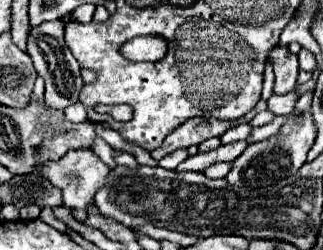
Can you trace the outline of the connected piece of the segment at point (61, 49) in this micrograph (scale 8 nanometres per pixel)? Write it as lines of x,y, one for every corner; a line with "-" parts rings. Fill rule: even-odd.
53,20
53,22
43,22
41,26
31,28
29,34
29,56
35,64
35,70
39,76
43,76
45,80
45,104
49,108
67,108
73,102
77,102
77,96
83,88
83,80
81,80
81,68
77,64
77,60
73,58
71,50
67,48
65,40
63,40
63,22
61,20

